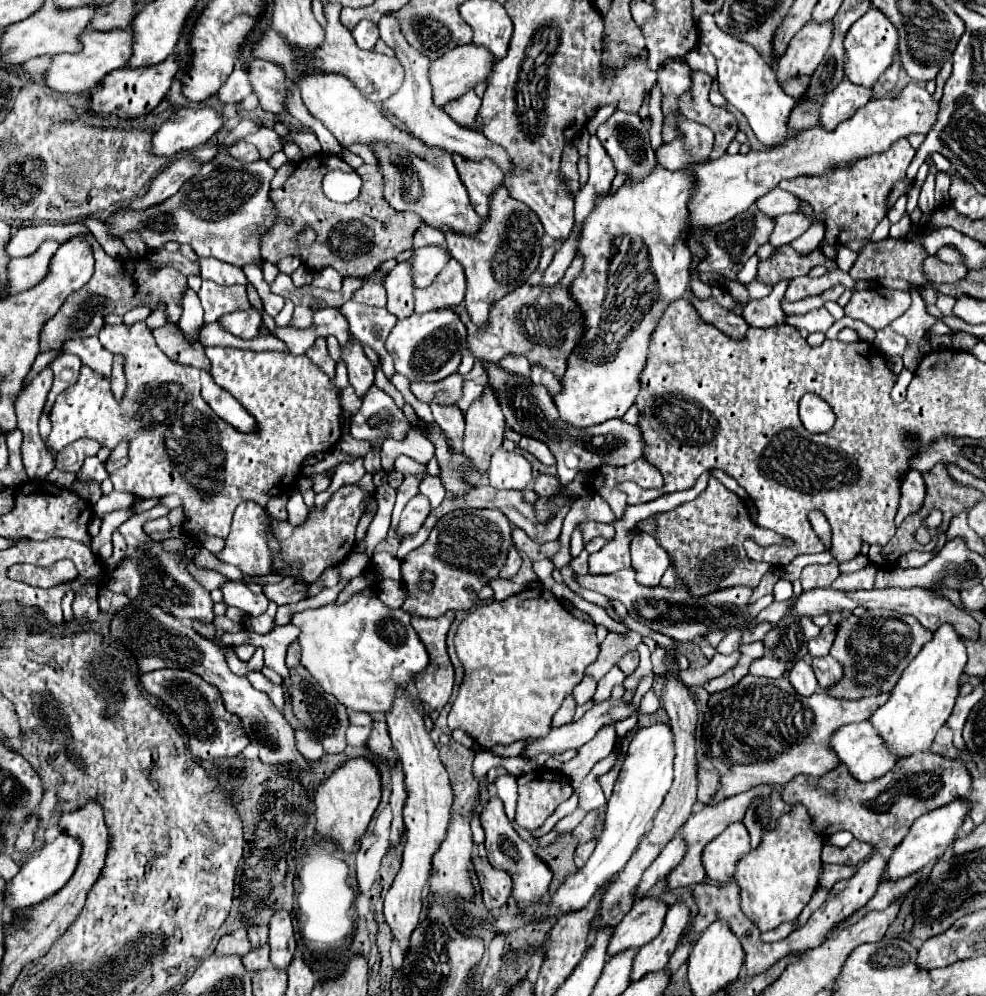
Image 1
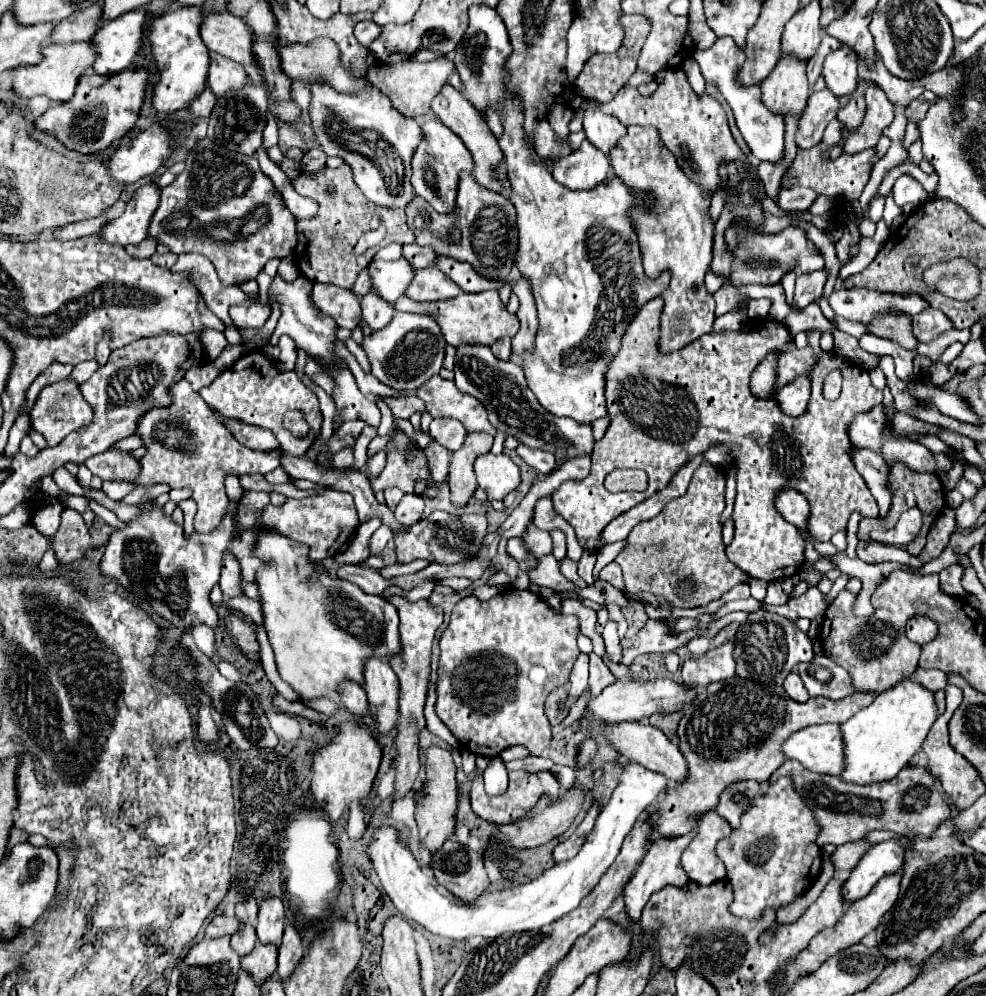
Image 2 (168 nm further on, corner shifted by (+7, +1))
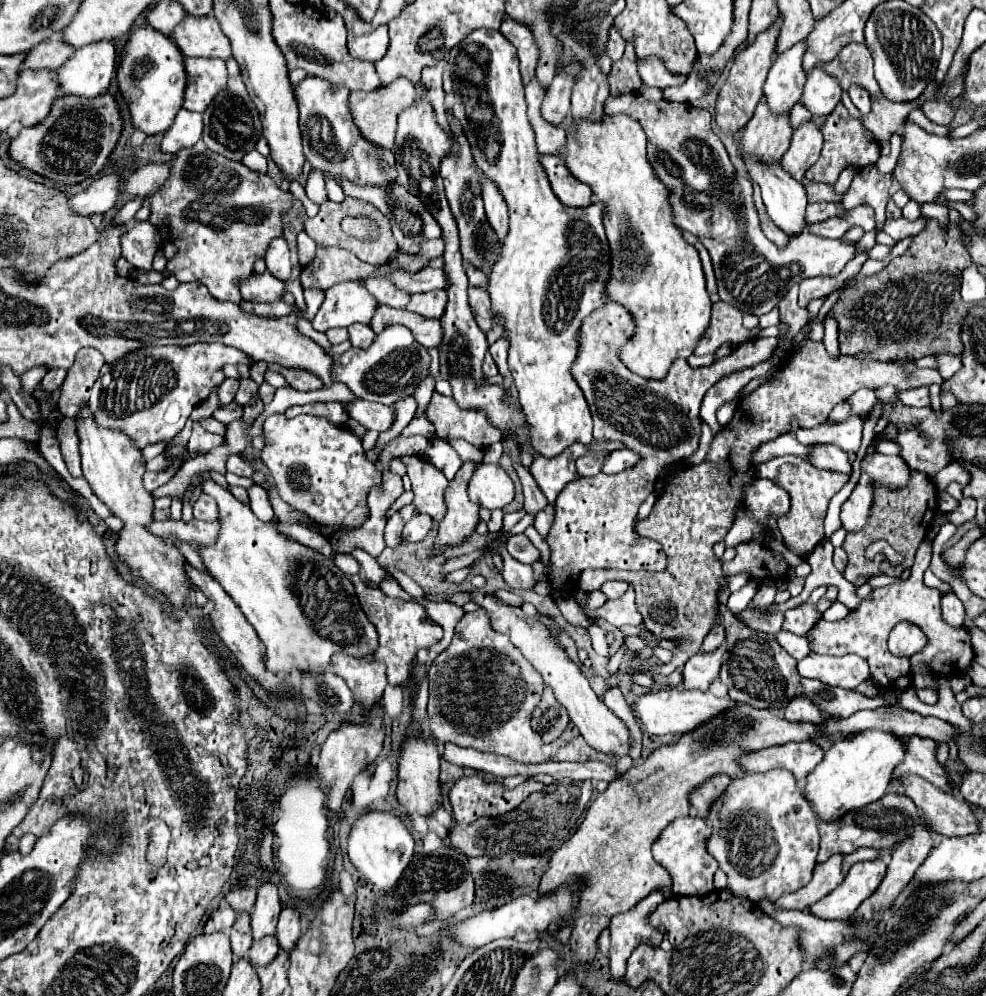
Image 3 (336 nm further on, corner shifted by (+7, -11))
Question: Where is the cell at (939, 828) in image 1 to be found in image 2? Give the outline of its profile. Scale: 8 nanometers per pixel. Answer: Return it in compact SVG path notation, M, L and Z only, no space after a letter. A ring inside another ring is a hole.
M886 840L872 846L860 864L850 872L850 878L844 884L844 898L854 902L864 898L882 876L902 870L906 848L898 840Z

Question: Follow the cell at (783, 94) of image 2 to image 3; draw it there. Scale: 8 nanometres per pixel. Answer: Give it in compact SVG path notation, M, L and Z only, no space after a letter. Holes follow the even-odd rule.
M760 100L752 120L744 126L740 138L740 150L744 156L760 160L764 164L774 164L782 160L792 138L792 128L788 124L788 114L776 116L768 110L766 102Z

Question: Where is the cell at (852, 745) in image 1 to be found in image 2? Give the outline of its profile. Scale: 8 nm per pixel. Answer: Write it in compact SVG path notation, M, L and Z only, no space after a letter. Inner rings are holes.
M818 724L818 726L808 726L804 730L794 732L782 746L786 758L794 758L804 764L804 768L818 772L818 774L832 774L840 776L844 772L844 740L840 736L840 726L838 724Z

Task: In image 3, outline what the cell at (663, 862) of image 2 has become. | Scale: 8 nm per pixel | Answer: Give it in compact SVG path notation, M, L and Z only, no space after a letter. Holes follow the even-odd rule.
M652 892L650 896L640 900L640 904L636 904L636 908L630 908L628 912L616 914L610 920L608 930L610 930L610 936L612 936L612 942L610 942L610 974L612 974L612 980L624 978L626 960L636 950L636 946L640 946L642 942L652 945L649 938L658 929L649 924L648 916L664 900L666 898L664 898L662 892Z

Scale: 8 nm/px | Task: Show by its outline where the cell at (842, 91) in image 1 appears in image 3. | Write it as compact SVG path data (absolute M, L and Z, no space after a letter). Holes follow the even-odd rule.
M810 120L794 132L786 158L780 164L794 180L800 182L804 178L804 172L818 160L820 150L822 150L822 132Z

